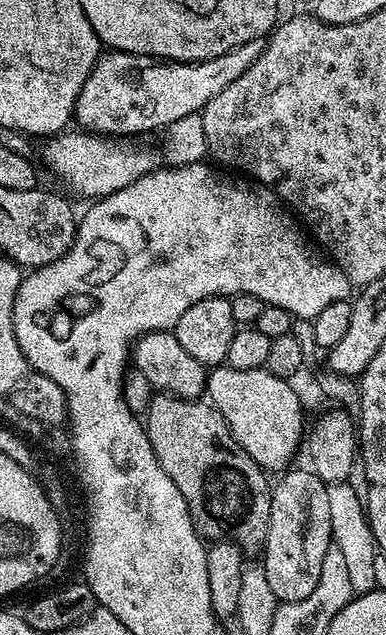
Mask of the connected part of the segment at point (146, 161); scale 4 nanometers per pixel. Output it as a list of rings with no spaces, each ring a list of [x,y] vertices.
[[[65,130],[44,141],[43,160],[48,168],[61,174],[77,192],[102,198],[131,185],[139,177],[162,167],[161,156],[151,150],[123,148],[117,142],[81,130]]]

